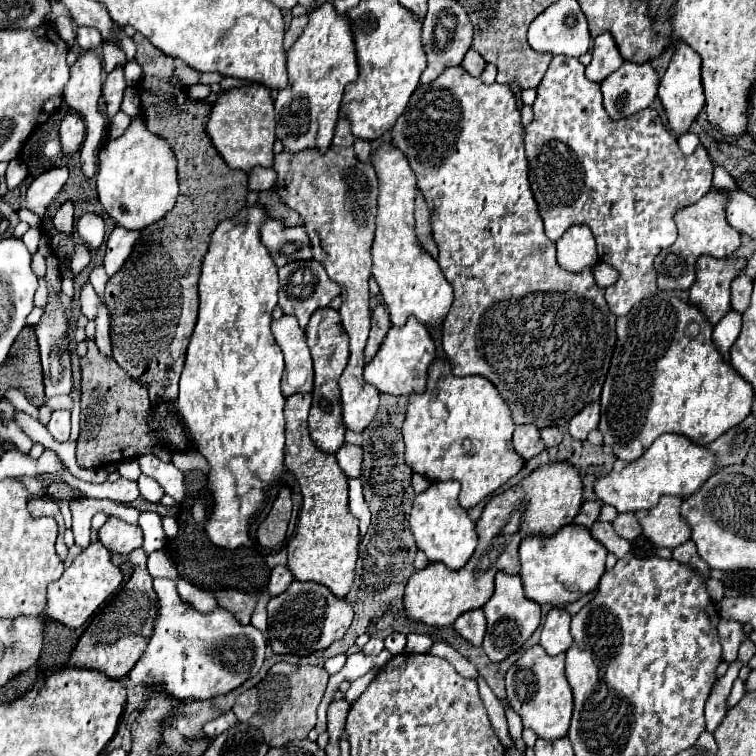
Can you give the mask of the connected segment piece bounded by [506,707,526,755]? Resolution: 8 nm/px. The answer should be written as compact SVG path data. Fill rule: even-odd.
M506 707L506 715L508 715L508 727L510 727L510 737L514 739L516 749L524 755L526 753L526 743L522 741L522 719L518 717L518 713L512 707Z

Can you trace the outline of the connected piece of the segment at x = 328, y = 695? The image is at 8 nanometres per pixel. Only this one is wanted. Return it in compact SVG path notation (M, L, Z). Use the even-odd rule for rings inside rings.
M384 649L378 657L370 657L370 655L364 655L364 653L360 653L360 651L354 651L354 653L348 655L344 667L342 667L336 675L330 677L330 683L328 683L326 693L324 693L324 697L322 697L322 703L320 703L320 707L318 707L318 723L316 723L316 731L318 731L318 733L324 733L324 731L326 731L326 709L328 709L328 705L332 703L332 695L334 695L334 691L338 689L338 685L345 680L350 683L354 682L354 679L366 675L372 667L384 665L390 657L392 657L392 653L386 651L386 649Z

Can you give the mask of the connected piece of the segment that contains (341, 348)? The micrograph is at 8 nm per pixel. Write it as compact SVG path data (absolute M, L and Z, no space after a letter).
M326 307L318 309L308 327L306 327L308 347L314 359L314 389L312 389L312 409L308 417L308 427L312 441L318 449L326 453L336 453L340 445L344 443L344 421L342 421L342 409L340 409L340 389L338 389L338 377L342 375L346 363L348 363L348 335L340 325L338 311Z

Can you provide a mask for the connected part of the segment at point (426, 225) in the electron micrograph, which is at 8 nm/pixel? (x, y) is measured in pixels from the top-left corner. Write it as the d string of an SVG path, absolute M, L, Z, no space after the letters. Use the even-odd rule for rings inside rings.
M416 193L416 235L422 243L422 247L432 255L438 257L436 253L436 243L432 243L432 233L430 233L430 209L426 205L426 199L422 193Z

